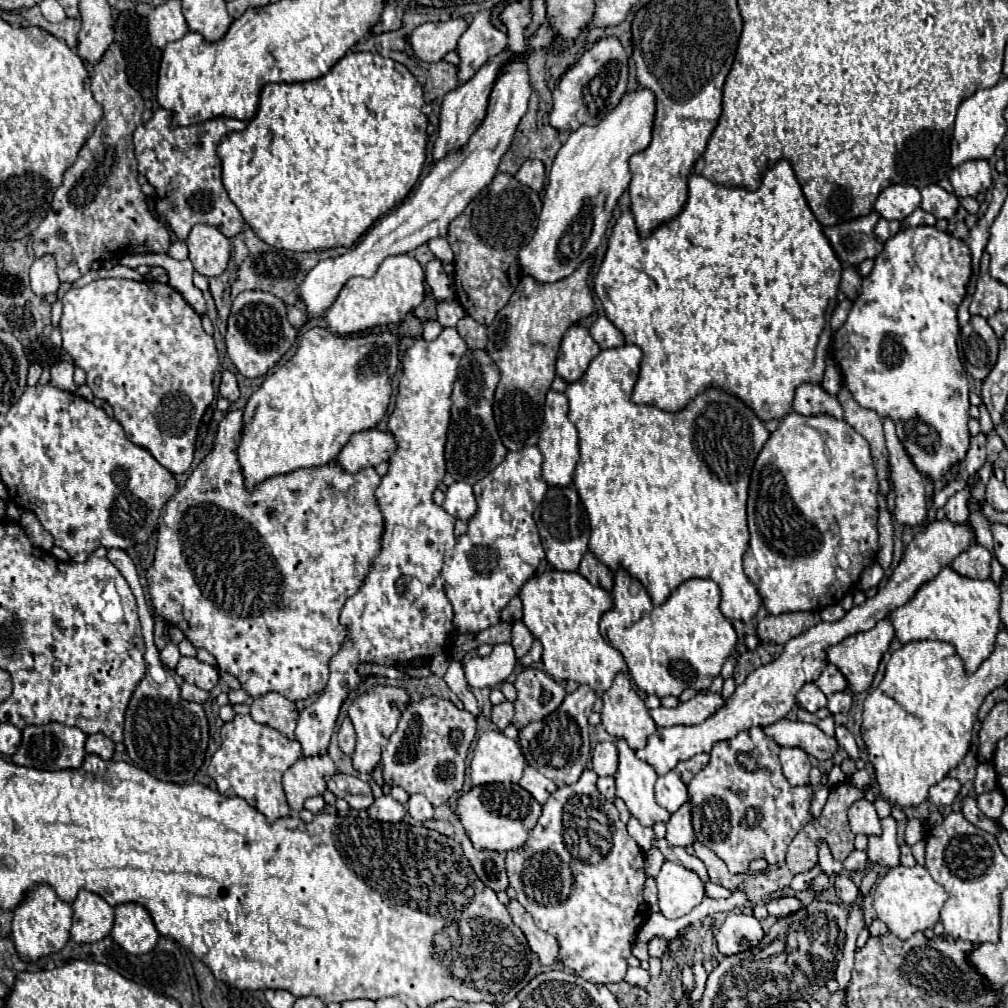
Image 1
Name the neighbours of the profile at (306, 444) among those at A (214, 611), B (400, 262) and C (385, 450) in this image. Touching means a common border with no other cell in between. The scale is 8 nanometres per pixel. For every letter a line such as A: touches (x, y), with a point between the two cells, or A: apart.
A: touches (270, 476)
B: touches (342, 334)
C: touches (350, 436)

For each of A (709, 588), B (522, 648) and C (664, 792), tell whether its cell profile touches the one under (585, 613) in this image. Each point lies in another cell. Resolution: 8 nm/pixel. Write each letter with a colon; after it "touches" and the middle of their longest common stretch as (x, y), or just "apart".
A: touches (607, 639)
B: touches (528, 629)
C: apart

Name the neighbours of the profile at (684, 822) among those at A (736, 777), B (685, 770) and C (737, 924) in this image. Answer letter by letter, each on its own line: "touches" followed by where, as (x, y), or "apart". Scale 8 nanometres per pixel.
A: touches (691, 821)
B: apart
C: apart

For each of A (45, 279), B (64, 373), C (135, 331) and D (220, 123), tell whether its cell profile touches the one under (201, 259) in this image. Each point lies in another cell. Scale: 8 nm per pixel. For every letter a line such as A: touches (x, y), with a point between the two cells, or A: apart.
A: apart
B: apart
C: apart
D: touches (208, 224)

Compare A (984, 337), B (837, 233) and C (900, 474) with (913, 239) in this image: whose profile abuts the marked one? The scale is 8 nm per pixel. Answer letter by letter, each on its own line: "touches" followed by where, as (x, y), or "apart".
A: touches (960, 352)
B: touches (881, 251)
C: touches (904, 448)

